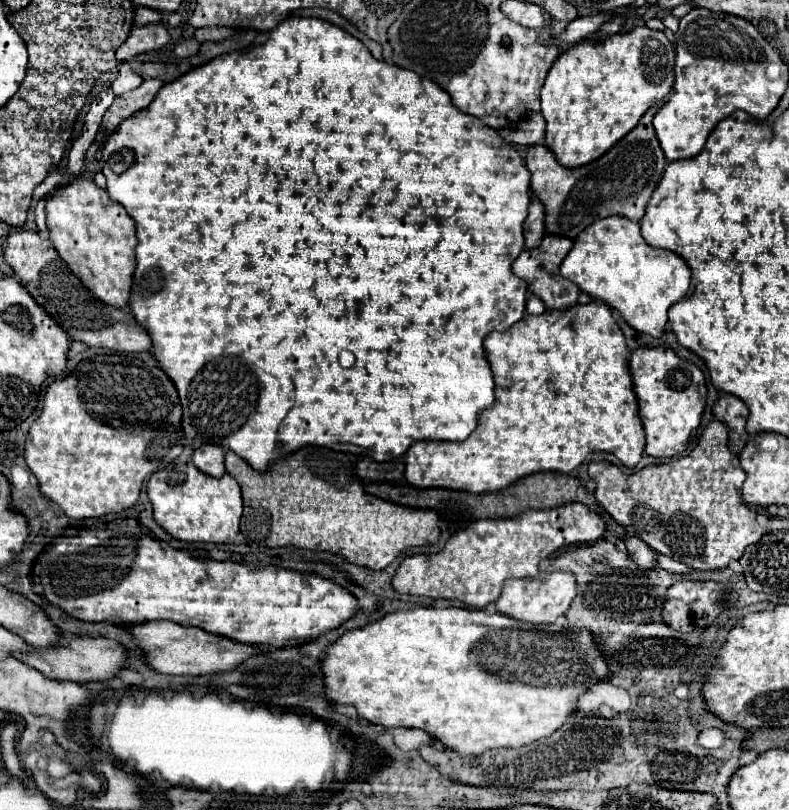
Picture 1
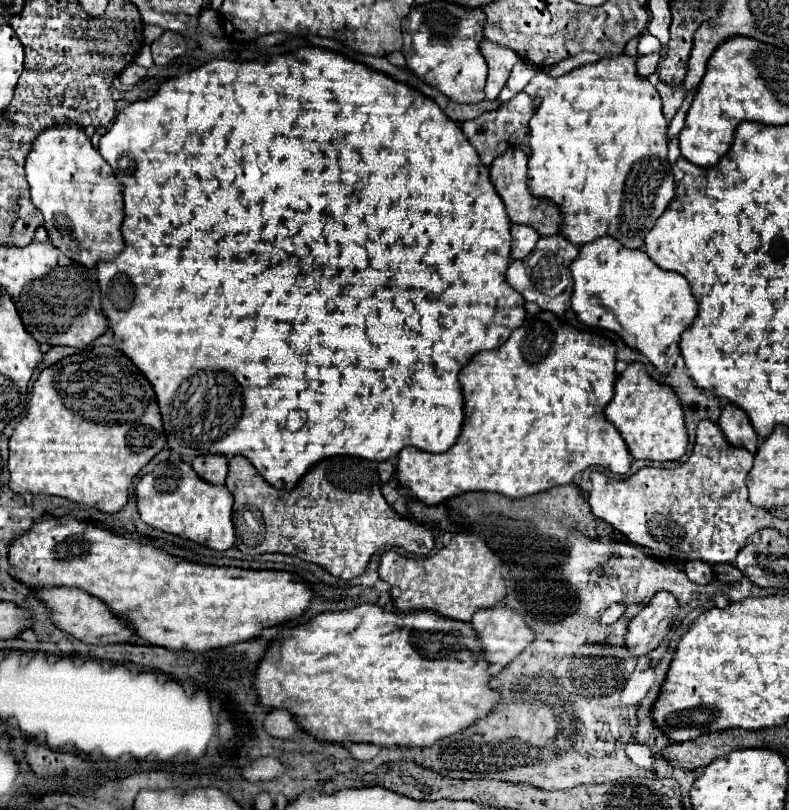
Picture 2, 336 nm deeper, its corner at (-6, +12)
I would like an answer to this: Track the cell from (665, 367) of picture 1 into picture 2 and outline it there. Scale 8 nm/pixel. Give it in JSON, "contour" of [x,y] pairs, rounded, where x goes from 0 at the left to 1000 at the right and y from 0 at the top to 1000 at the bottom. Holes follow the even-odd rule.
{"contour":[[[802,447],[779,472],[779,489],[767,504],[767,514],[790,538],[797,560],[805,568],[833,568],[853,570],[861,568],[871,556],[871,531],[866,504],[858,486],[848,477],[830,472],[815,449]]]}

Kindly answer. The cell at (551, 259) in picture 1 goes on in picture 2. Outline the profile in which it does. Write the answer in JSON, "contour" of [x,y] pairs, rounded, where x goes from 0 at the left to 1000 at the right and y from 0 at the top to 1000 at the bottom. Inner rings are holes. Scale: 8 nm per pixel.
{"contour":[[[708,289],[696,291],[696,294],[683,294],[673,316],[668,316],[665,321],[650,321],[645,326],[643,338],[640,338],[643,351],[648,356],[653,356],[665,370],[683,375],[686,383],[696,383],[696,385],[711,390],[724,378],[721,370],[724,370],[726,348],[724,348],[721,328],[731,319],[731,314],[734,314],[734,306],[726,306],[726,301],[721,301]]]}

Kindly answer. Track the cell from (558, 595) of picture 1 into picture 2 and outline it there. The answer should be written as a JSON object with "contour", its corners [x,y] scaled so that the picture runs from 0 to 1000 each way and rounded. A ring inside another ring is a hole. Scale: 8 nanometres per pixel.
{"contour":[[[640,748],[602,756],[597,773],[607,788],[610,807],[622,822],[650,817],[676,790],[676,780],[665,773],[663,760]]]}

